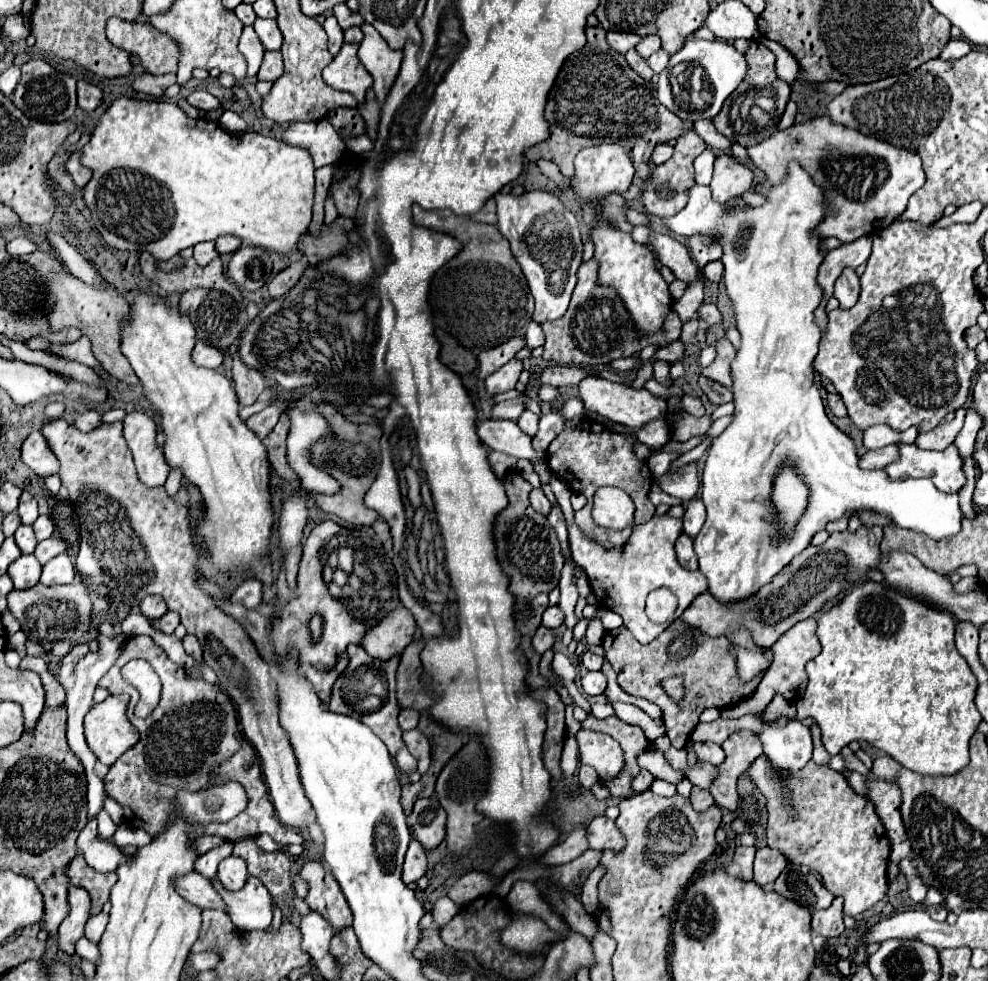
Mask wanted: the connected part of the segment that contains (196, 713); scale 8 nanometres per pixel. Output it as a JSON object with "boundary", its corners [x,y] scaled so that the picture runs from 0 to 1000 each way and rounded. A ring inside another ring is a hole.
{"boundary":[[[151,647],[133,649],[124,662],[124,668],[106,686],[100,698],[110,702],[110,706],[114,708],[133,708],[129,731],[143,751],[135,764],[131,764],[112,780],[110,788],[104,794],[106,806],[124,823],[124,837],[131,843],[145,845],[151,851],[157,851],[169,841],[169,833],[175,829],[173,812],[181,802],[207,804],[232,794],[232,788],[228,788],[224,782],[246,759],[250,759],[250,755],[240,741],[238,721],[234,713],[222,702],[222,698],[214,698],[205,692],[191,692],[187,688],[187,682],[177,678]],[[139,670],[149,672],[165,696],[165,710],[159,723],[149,733],[139,733],[135,729],[141,706],[131,696],[127,696],[120,686],[129,674]]]}

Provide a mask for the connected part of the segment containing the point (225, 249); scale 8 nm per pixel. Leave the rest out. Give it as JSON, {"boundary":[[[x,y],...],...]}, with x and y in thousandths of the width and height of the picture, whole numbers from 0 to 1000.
{"boundary":[[[220,242],[218,244],[220,258],[236,258],[242,252],[244,252],[244,246],[240,246],[240,242]]]}

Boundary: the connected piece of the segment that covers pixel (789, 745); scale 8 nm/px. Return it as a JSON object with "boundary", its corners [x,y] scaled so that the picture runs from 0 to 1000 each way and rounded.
{"boundary":[[[765,727],[773,737],[768,753],[772,755],[774,770],[784,786],[809,786],[823,766],[819,741],[813,741],[809,735],[799,735],[795,741],[786,741],[784,734],[774,734],[770,727]]]}

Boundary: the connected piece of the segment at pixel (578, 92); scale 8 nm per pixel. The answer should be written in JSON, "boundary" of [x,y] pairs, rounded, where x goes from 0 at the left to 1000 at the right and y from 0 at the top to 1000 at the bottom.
{"boundary":[[[594,28],[592,36],[594,36],[592,48],[586,50],[584,54],[578,54],[572,60],[572,66],[568,68],[564,83],[556,93],[552,107],[552,121],[556,125],[558,138],[556,142],[531,154],[531,160],[535,164],[544,164],[548,160],[556,162],[562,168],[566,168],[572,180],[578,180],[580,162],[588,152],[606,146],[624,146],[637,156],[643,168],[641,187],[637,195],[631,197],[631,201],[639,205],[649,199],[649,193],[659,176],[657,158],[667,144],[679,144],[689,140],[689,136],[703,134],[714,142],[718,152],[736,158],[740,156],[740,144],[722,129],[720,121],[710,121],[701,125],[689,123],[685,117],[673,111],[673,107],[667,105],[661,87],[651,78],[647,78],[641,70],[637,70],[633,58],[616,48],[612,40],[612,32],[608,28]]]}

